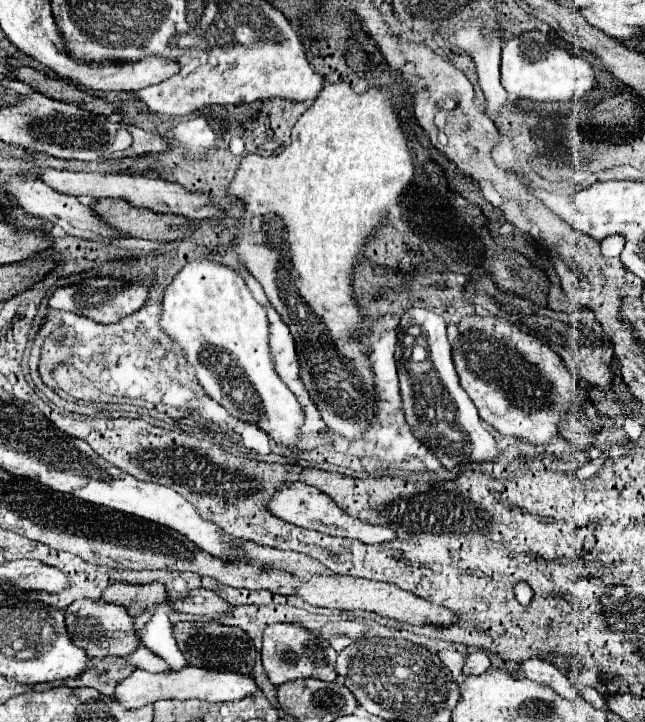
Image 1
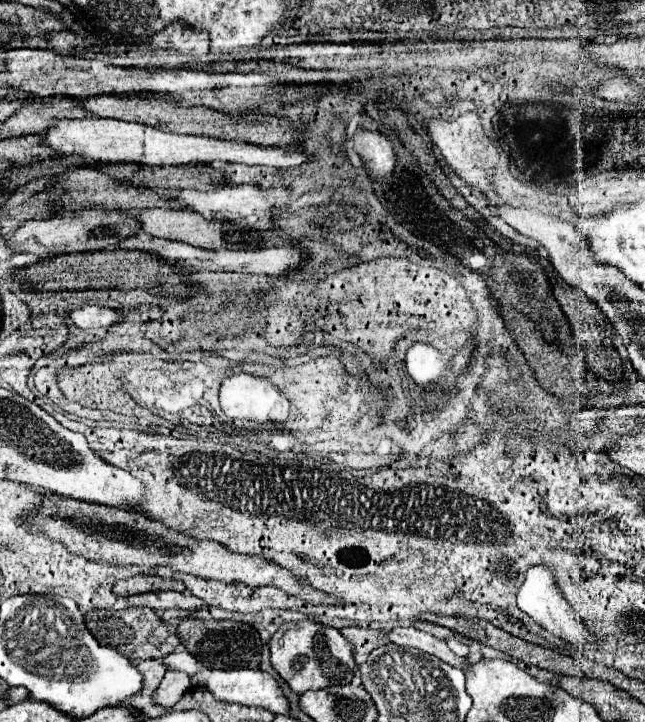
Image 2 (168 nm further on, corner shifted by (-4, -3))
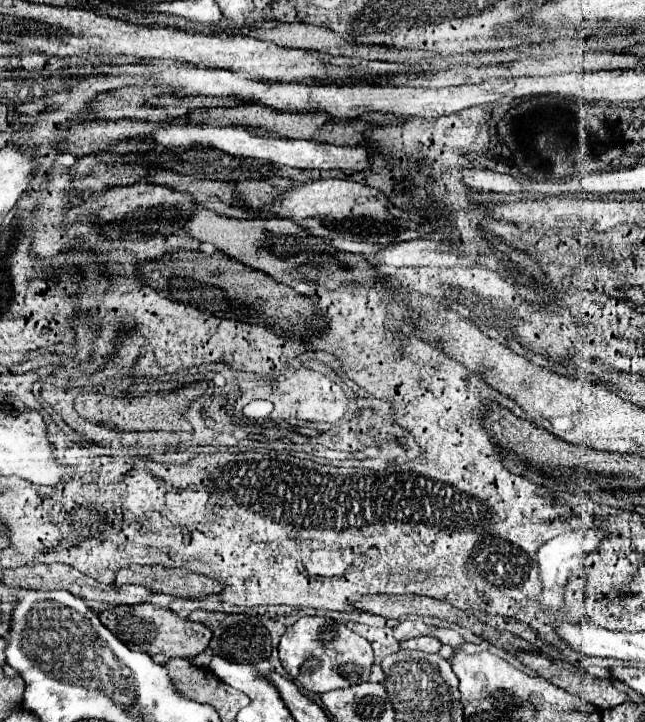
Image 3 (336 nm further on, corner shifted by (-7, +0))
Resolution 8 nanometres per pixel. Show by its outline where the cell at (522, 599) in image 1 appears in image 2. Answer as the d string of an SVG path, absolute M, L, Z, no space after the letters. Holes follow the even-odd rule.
M532 566L528 572L526 572L526 578L518 590L518 608L522 612L526 612L530 618L534 618L538 624L542 624L546 630L550 630L552 634L568 640L570 644L574 646L584 646L588 642L596 642L596 638L592 638L592 634L588 634L586 626L576 620L572 608L568 606L568 602L562 598L560 590L556 588L556 582L554 582L554 576L550 572L548 566Z

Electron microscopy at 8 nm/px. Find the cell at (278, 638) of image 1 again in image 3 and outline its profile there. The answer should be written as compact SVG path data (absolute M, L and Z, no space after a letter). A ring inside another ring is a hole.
M301 617L291 625L279 643L279 657L285 671L311 693L327 693L369 681L373 667L371 643L327 617Z

